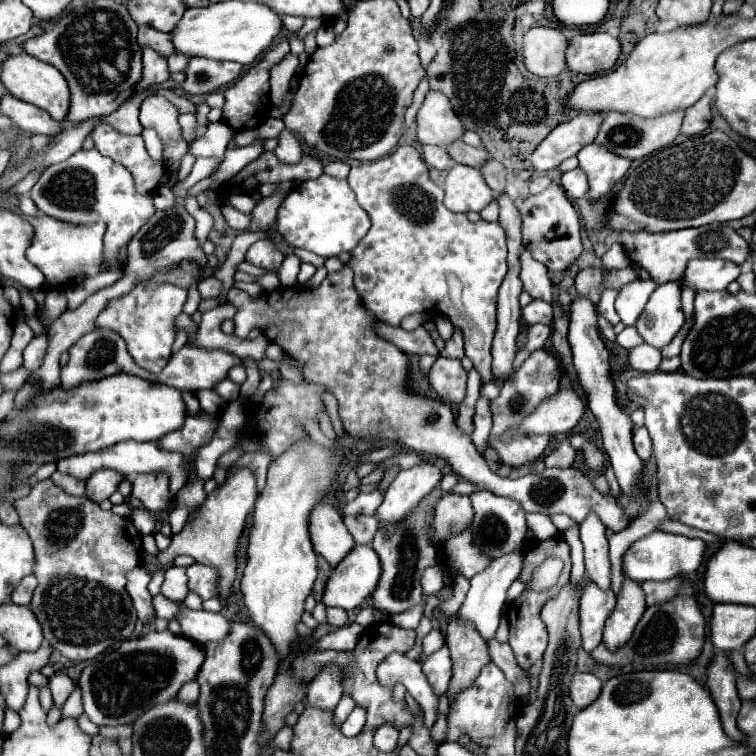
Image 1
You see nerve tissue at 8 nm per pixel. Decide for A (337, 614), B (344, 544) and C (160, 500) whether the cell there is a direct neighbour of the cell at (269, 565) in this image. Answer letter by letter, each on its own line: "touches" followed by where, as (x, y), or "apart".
A: apart
B: touches (307, 527)
C: apart

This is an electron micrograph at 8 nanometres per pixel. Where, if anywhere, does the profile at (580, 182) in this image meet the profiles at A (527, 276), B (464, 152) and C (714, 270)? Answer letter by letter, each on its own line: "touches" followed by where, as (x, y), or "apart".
A: apart
B: apart
C: apart

